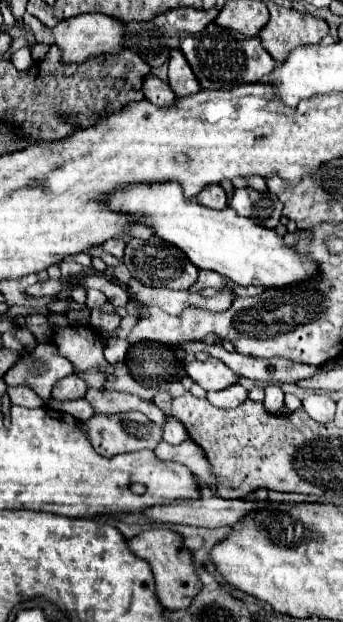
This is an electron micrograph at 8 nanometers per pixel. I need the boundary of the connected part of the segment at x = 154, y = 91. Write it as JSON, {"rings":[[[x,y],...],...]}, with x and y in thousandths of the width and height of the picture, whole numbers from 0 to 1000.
{"rings":[[[431,117],[420,124],[420,137],[414,137],[414,146],[420,146],[420,156],[437,159],[449,169],[501,169],[507,166],[507,146],[496,143],[490,133],[478,133],[472,127],[461,127],[455,121]]]}

